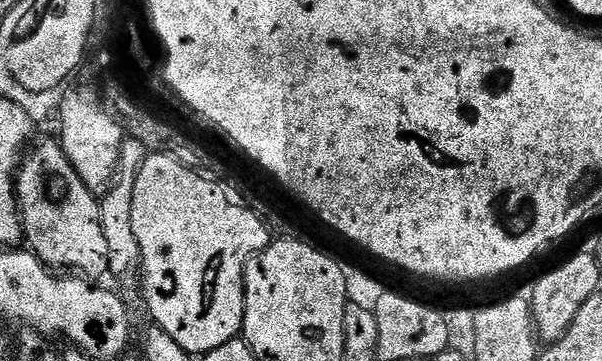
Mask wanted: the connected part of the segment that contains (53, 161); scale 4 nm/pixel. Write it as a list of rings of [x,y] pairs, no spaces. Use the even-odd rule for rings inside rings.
[[[55,139],[44,140],[34,148],[25,155],[20,171],[16,173],[16,203],[27,247],[43,264],[53,269],[71,270],[85,278],[109,275],[110,242],[106,242],[104,226],[100,223],[100,200],[88,189],[86,182],[78,178],[78,170],[70,166],[66,154]]]

